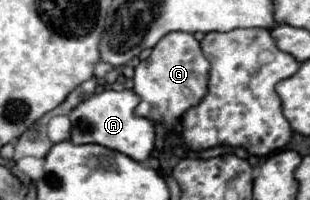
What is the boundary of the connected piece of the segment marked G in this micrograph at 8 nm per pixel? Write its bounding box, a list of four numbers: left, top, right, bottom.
[133,33,209,131]

